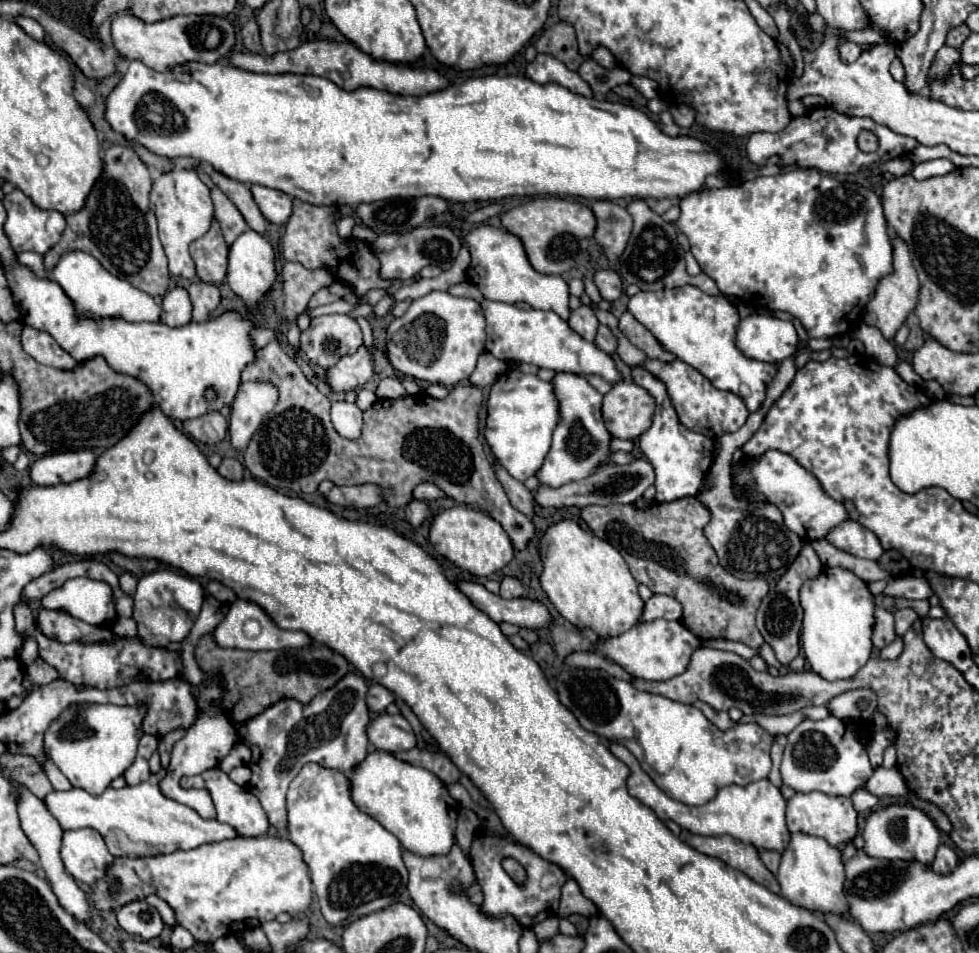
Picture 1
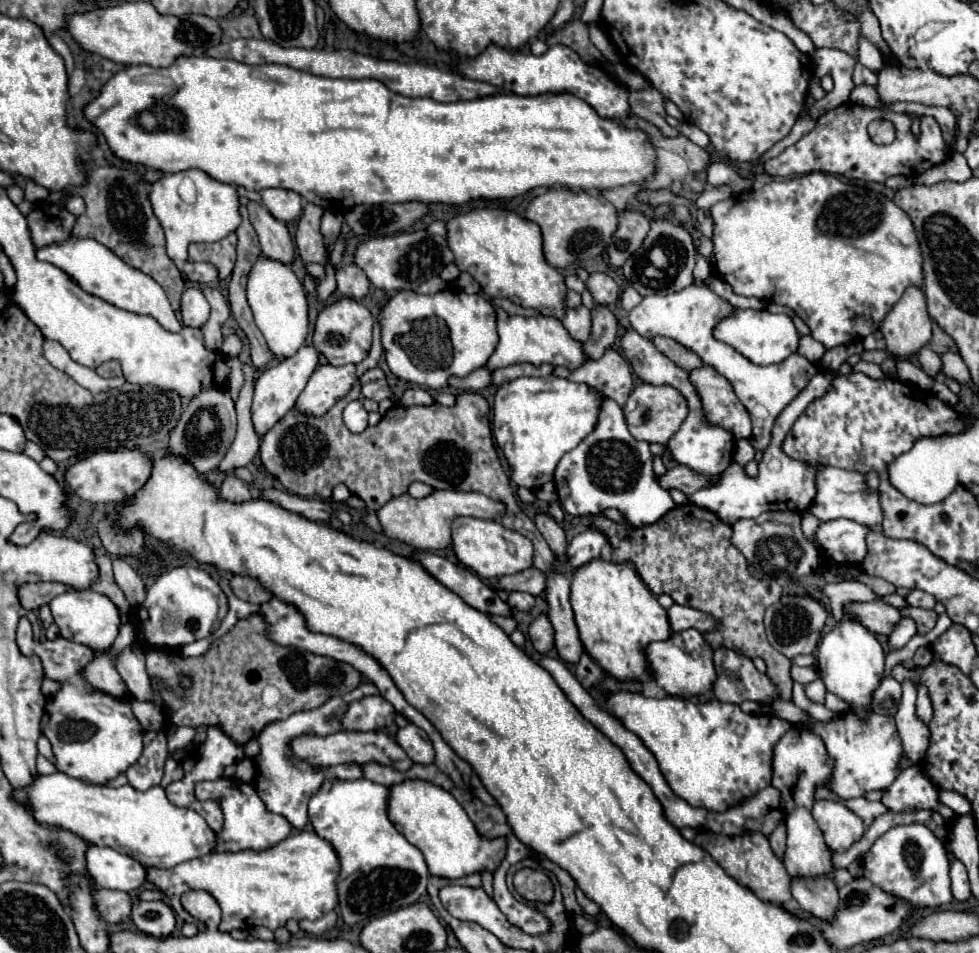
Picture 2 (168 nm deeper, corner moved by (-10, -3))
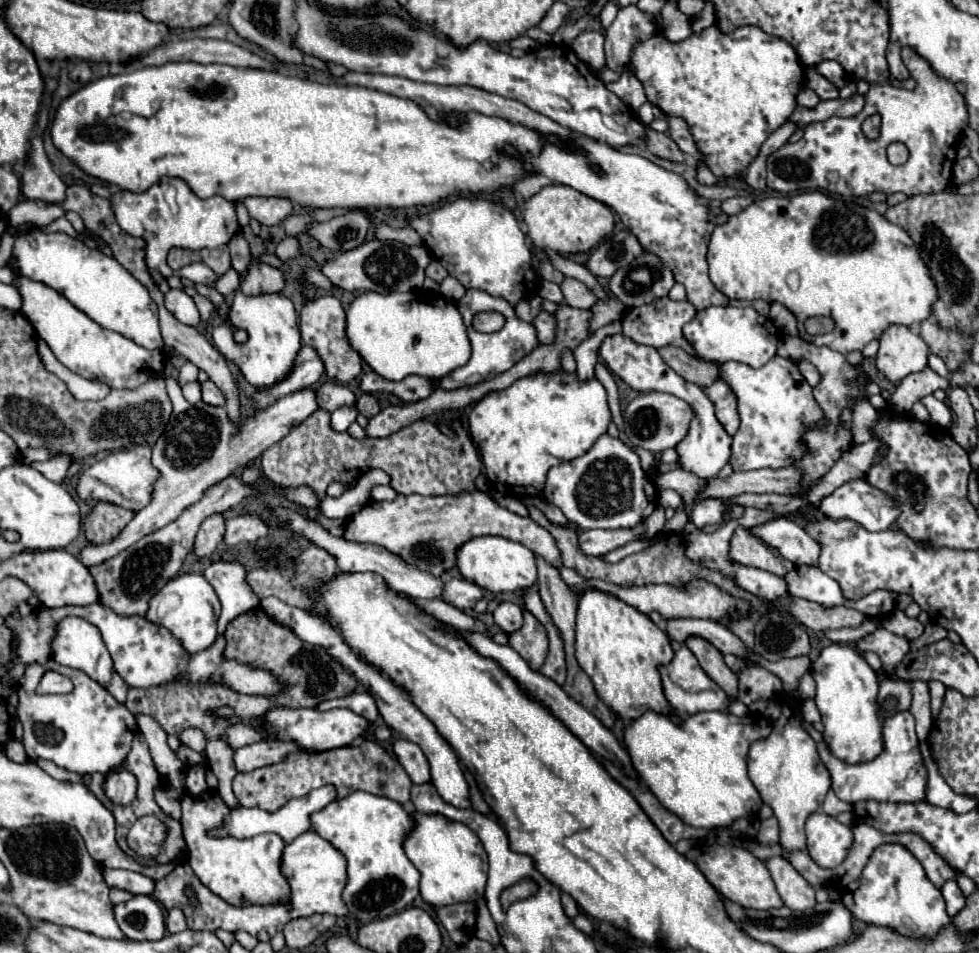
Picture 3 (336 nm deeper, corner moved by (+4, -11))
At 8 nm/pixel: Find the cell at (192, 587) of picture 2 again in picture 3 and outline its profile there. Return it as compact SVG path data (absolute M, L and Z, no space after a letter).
M198 573L178 575L172 581L168 581L166 587L152 597L146 619L170 629L172 635L190 653L198 653L202 649L208 649L218 637L214 609L208 603L208 591L210 591L210 583L202 575L198 575Z

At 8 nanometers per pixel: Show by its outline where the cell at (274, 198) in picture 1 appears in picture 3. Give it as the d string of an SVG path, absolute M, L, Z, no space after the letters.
M246 197L244 205L250 217L266 227L282 223L292 213L290 199L282 199L282 197Z

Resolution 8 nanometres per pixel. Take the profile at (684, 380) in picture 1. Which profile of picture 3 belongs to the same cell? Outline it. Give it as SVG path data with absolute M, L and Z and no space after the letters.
M716 381L714 385L704 389L706 395L714 401L716 405L716 417L720 419L720 423L726 427L726 431L730 435L734 435L738 431L740 425L740 417L738 417L738 403L736 403L736 395L732 393L732 389L728 387L726 381Z

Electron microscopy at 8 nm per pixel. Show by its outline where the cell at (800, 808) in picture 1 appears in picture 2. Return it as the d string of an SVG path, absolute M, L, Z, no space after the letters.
M816 801L812 817L816 819L820 831L824 833L824 841L832 851L846 851L864 835L862 819L840 801Z

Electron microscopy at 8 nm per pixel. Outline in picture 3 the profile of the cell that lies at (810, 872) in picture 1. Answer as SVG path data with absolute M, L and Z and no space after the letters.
M780 695L778 697L782 715L774 721L772 733L766 739L754 741L748 753L748 777L752 785L758 789L764 803L768 803L780 823L780 843L786 851L806 849L804 823L808 815L820 809L828 789L830 775L822 765L816 753L816 741L808 735L808 731L800 725L802 717L802 699Z

